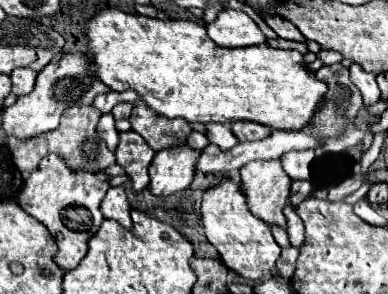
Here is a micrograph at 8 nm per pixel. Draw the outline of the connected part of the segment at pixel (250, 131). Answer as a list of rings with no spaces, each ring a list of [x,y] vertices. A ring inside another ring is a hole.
[[[246,120],[230,122],[230,128],[232,128],[234,136],[236,136],[240,142],[262,140],[262,138],[266,138],[266,136],[272,132],[268,126],[262,126],[262,124],[258,124],[258,122],[246,122]]]

